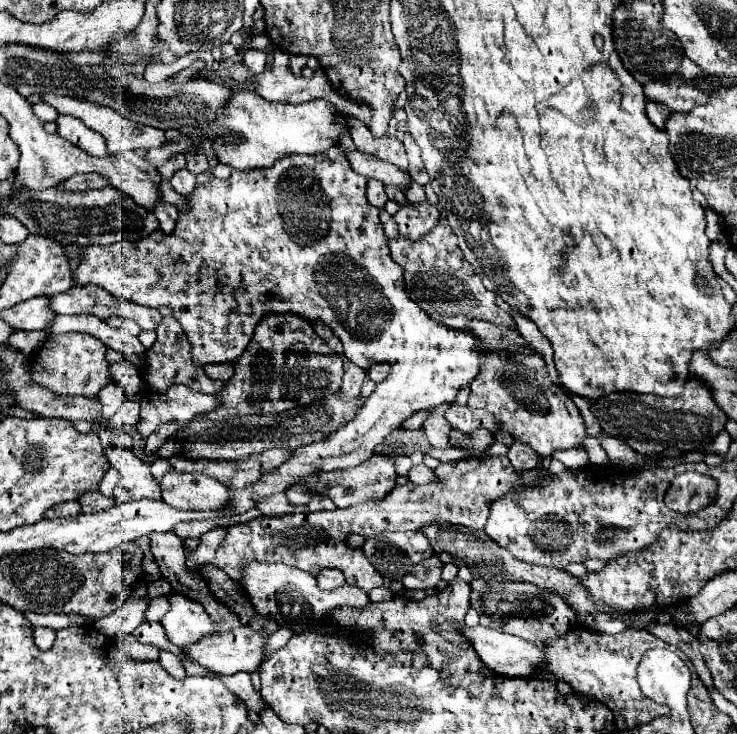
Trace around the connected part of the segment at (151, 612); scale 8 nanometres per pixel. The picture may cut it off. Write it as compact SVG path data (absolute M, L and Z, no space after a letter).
M174 592L162 594L162 596L158 596L158 598L154 598L154 600L150 602L150 606L148 606L148 610L146 610L146 620L148 620L148 622L160 622L160 618L170 610L168 598L170 598L172 594L174 594Z

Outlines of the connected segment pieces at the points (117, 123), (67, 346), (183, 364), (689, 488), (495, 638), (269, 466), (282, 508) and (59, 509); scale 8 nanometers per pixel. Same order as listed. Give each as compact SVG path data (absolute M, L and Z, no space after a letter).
M38 94L38 96L40 96L42 102L54 106L60 114L74 116L74 118L82 120L90 130L100 132L106 138L106 146L112 154L126 152L126 150L150 150L150 148L156 148L156 146L164 146L168 142L162 130L158 130L154 126L140 124L140 122L132 122L132 120L120 116L118 112L114 112L108 106L98 106L98 104L88 102L88 100L76 100L76 98L68 98L68 96L56 96L56 94Z
M68 332L68 334L48 334L40 352L32 354L28 364L32 368L34 384L40 384L56 394L70 396L98 396L100 388L112 380L108 362L104 358L106 346L84 332Z
M162 318L160 326L156 328L156 342L152 344L152 348L146 350L146 362L144 362L144 370L142 370L142 380L144 386L152 386L152 390L168 390L176 384L184 384L188 388L192 388L194 392L204 392L204 394L216 394L222 390L222 386L226 386L226 382L222 380L212 380L206 376L204 368L196 368L190 360L190 343L188 342L180 322L176 322L176 318Z
M684 472L672 480L666 490L664 504L680 514L694 514L710 506L716 498L718 482L700 472Z
M454 622L452 626L460 626L460 630L464 630L464 634L468 634L468 638L472 638L472 646L474 646L478 658L484 662L486 668L494 670L496 674L502 674L502 676L536 676L540 672L540 676L548 676L546 672L538 670L538 666L544 658L542 658L536 644L526 642L526 640L512 636L512 634L504 634L504 632L486 628L486 626L466 626L460 622Z
M266 450L262 456L264 456L262 458L262 468L264 468L262 472L268 472L268 470L276 470L276 466L284 464L292 456L292 452L290 450Z
M274 494L272 498L262 498L256 508L262 512L262 516L286 516L294 512L294 506L286 498L286 494Z
M62 502L46 512L46 518L68 518L80 514L80 504L78 502Z

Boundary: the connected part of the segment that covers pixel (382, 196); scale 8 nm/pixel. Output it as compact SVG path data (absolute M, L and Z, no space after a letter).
M368 180L366 196L368 196L368 202L370 202L372 206L376 206L376 208L384 208L384 204L388 202L384 184L382 184L382 182L376 182L376 180Z

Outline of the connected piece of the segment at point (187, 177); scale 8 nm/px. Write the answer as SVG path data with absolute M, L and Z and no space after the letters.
M178 170L172 178L170 178L170 184L182 194L182 196L188 196L194 192L196 188L196 176L190 174L188 170Z

